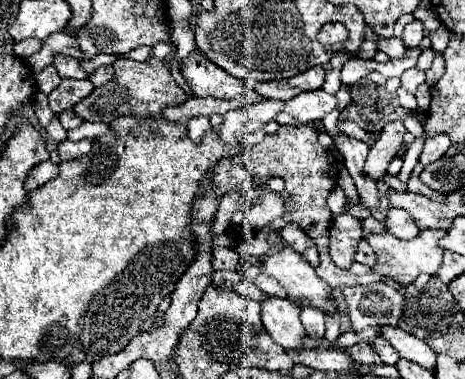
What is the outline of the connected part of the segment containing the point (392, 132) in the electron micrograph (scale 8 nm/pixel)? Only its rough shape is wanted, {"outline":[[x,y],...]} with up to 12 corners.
{"outline":[[401,120],[385,124],[371,146],[365,174],[377,182],[403,142]]}

